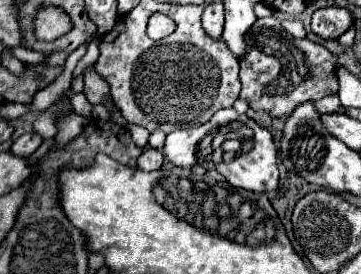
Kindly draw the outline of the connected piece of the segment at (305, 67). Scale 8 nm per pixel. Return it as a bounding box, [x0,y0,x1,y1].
[241,17,339,117]

